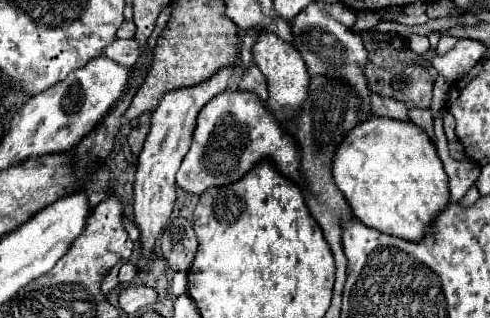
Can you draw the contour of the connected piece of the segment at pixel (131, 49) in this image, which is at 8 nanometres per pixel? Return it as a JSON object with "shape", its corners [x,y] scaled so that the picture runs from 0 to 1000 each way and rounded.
{"shape":[[[237,126],[216,151],[216,182],[249,201],[249,208],[269,208],[282,182],[282,145],[273,126]]]}

